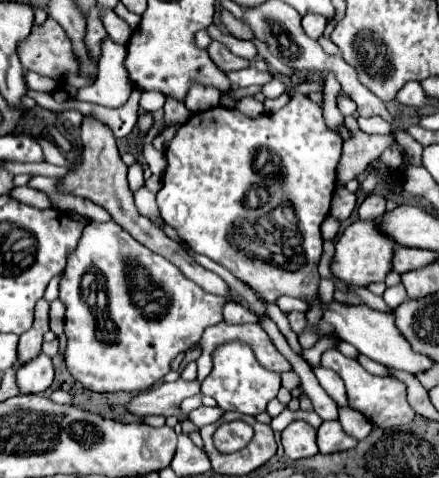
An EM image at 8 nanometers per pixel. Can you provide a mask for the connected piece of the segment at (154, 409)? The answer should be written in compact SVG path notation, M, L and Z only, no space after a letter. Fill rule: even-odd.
M171 381L151 387L139 395L135 395L125 407L129 413L145 417L145 415L161 415L161 417L177 417L177 421L187 420L188 415L181 411L181 401L185 397L197 395L201 385L197 381Z

